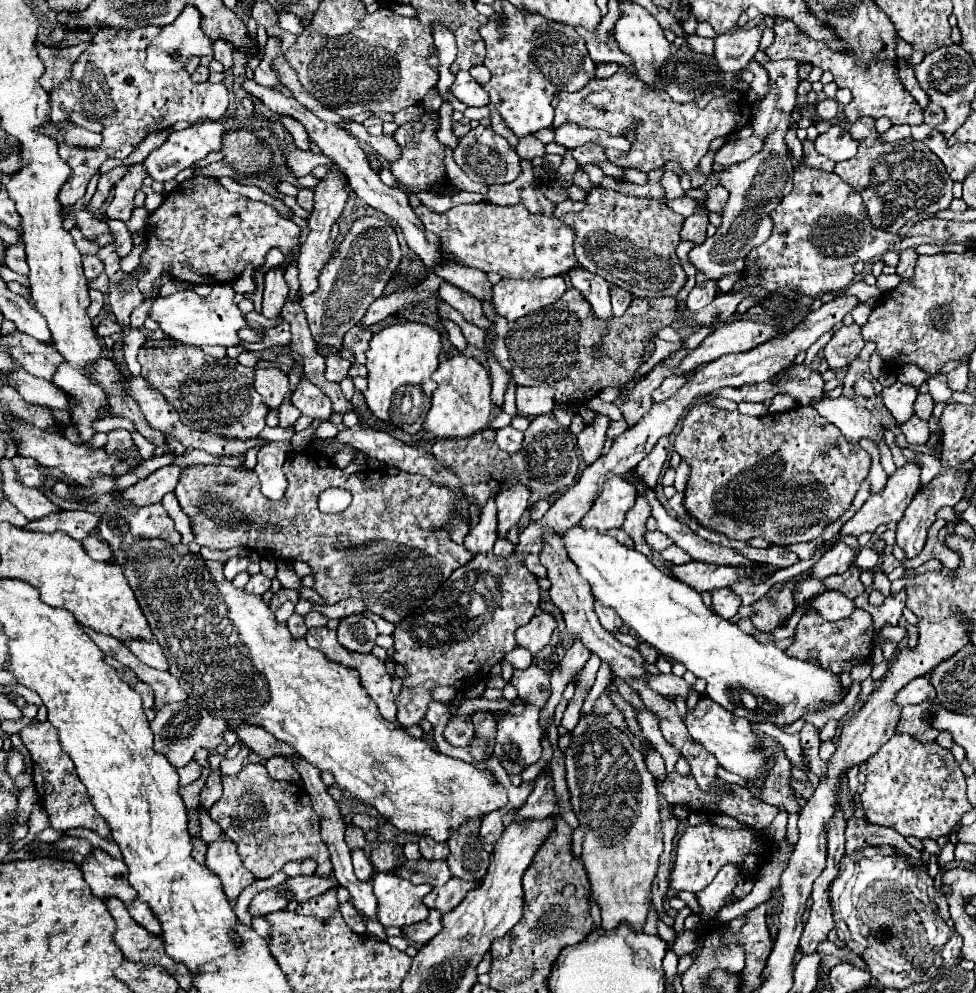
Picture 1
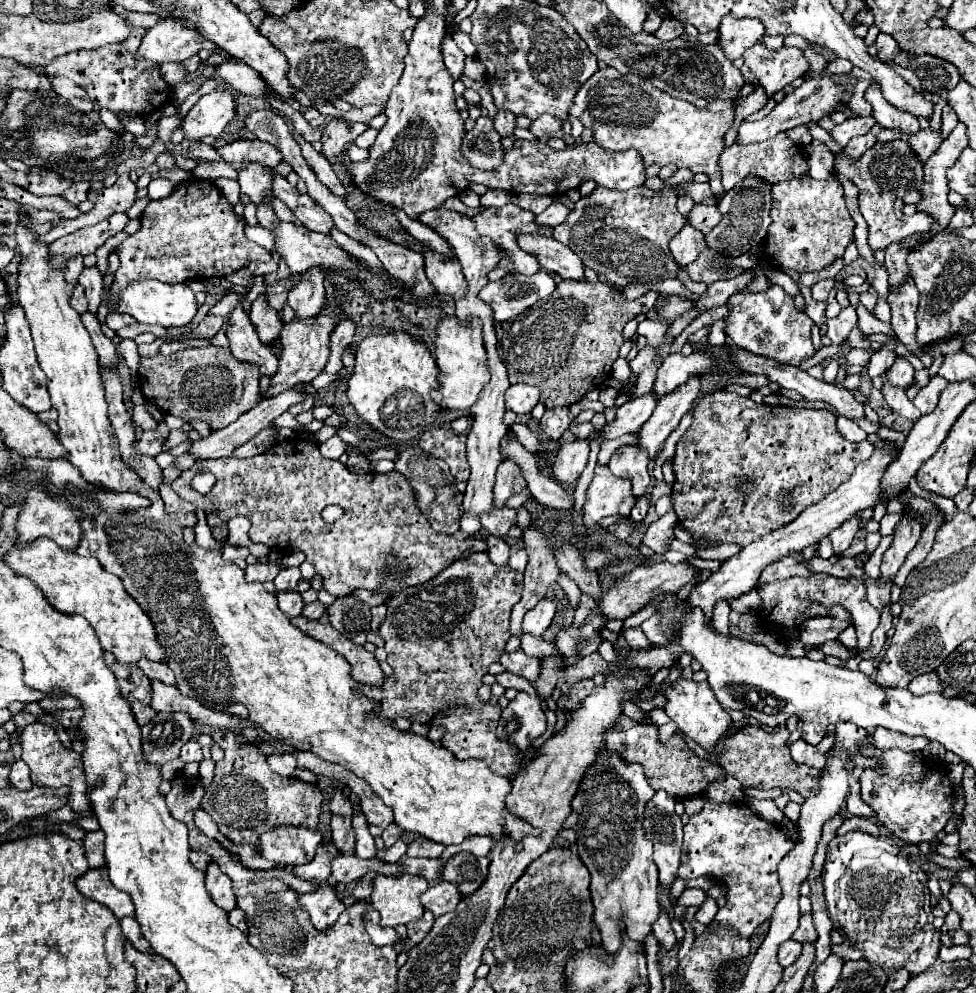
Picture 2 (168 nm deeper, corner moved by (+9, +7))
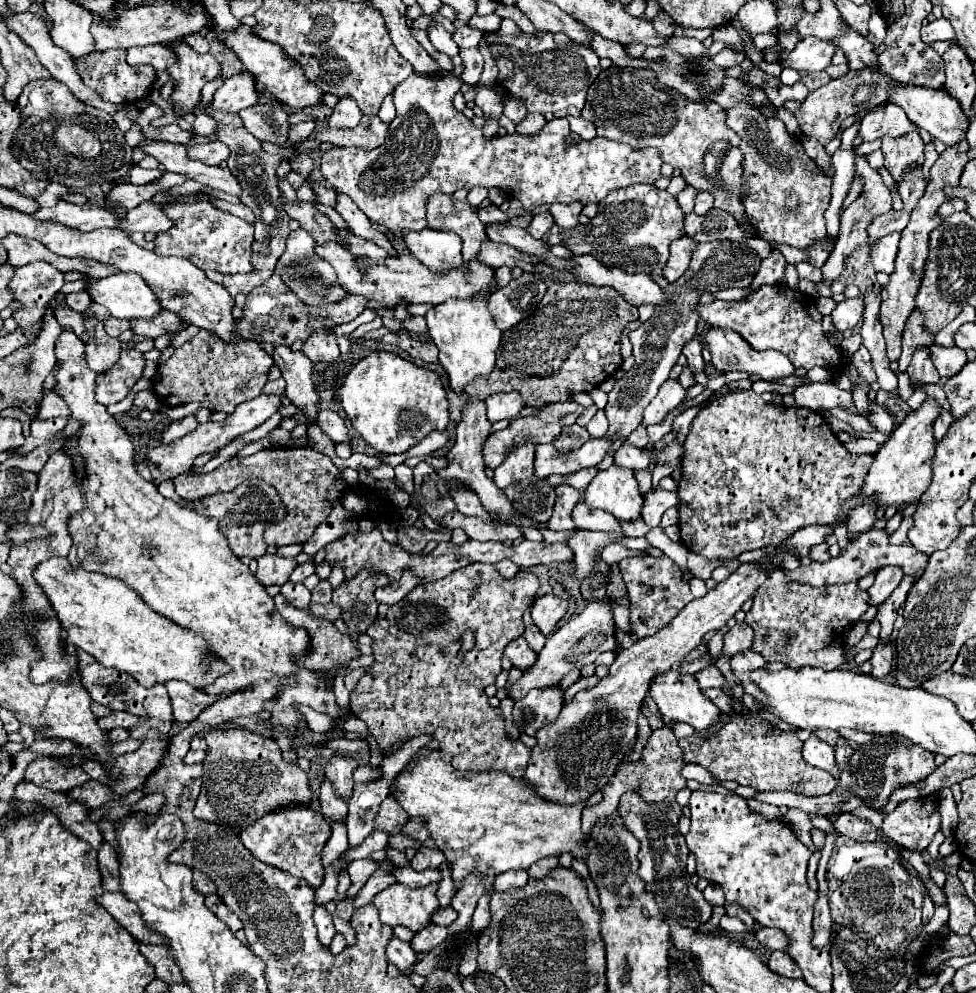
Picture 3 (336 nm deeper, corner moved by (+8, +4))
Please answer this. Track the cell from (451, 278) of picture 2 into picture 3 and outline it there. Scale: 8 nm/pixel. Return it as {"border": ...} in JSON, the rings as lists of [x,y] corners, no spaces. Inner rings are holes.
{"border":[[[423,228],[419,232],[403,232],[405,244],[409,252],[421,260],[431,272],[441,272],[441,268],[453,268],[453,264],[461,264],[461,238],[455,232],[445,232],[445,230],[431,230]]]}

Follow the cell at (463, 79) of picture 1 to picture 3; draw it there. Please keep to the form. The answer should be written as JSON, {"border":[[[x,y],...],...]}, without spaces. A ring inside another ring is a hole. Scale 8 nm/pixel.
{"border":[[[431,24],[431,26],[427,28],[427,32],[429,32],[431,44],[433,44],[439,52],[443,52],[443,54],[447,54],[447,56],[451,56],[451,58],[459,54],[457,44],[453,42],[451,34],[449,34],[441,24]]]}

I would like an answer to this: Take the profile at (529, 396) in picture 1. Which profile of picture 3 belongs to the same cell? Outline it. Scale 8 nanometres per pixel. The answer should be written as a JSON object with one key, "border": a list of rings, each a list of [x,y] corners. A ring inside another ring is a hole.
{"border":[[[519,392],[489,394],[485,402],[487,402],[487,418],[491,424],[499,420],[515,420],[519,416],[519,410],[523,408]]]}

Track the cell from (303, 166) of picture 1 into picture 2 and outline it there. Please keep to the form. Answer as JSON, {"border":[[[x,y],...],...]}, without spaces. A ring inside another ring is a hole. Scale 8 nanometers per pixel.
{"border":[[[238,139],[238,141],[232,141],[224,147],[218,147],[218,153],[222,155],[224,161],[236,161],[236,163],[244,163],[244,161],[256,161],[256,163],[262,163],[270,169],[276,169],[278,163],[284,159],[282,153],[266,143],[266,141],[260,141],[260,139],[252,139],[252,141],[246,141],[246,139]]]}

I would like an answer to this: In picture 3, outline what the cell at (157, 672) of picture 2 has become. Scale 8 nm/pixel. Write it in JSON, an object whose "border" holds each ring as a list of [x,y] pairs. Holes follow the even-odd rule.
{"border":[[[179,680],[169,682],[165,686],[169,690],[171,704],[173,704],[173,720],[181,724],[193,722],[205,708],[209,708],[221,698],[221,696],[211,696],[205,692],[193,692],[193,688],[189,688],[187,684]]]}

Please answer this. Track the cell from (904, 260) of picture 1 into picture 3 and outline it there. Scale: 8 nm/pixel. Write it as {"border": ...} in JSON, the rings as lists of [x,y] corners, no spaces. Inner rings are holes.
{"border":[[[919,348],[913,358],[911,358],[911,364],[907,368],[907,374],[911,378],[911,384],[915,388],[919,386],[925,386],[925,384],[937,384],[941,380],[939,372],[935,370],[933,362],[929,360],[929,348]]]}

